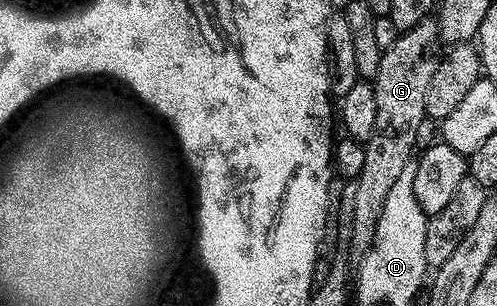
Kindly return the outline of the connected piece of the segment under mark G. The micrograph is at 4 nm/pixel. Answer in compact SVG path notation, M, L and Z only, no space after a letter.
M428 18L417 22L413 30L401 32L393 46L383 49L381 66L377 66L373 81L377 94L377 126L373 126L373 138L365 142L365 166L361 166L361 174L353 184L355 194L349 227L351 248L356 254L366 252L373 242L385 198L389 195L393 182L397 182L401 170L405 170L405 162L413 159L415 143L419 140L419 131L427 116L425 90L440 61L439 43L439 21Z

